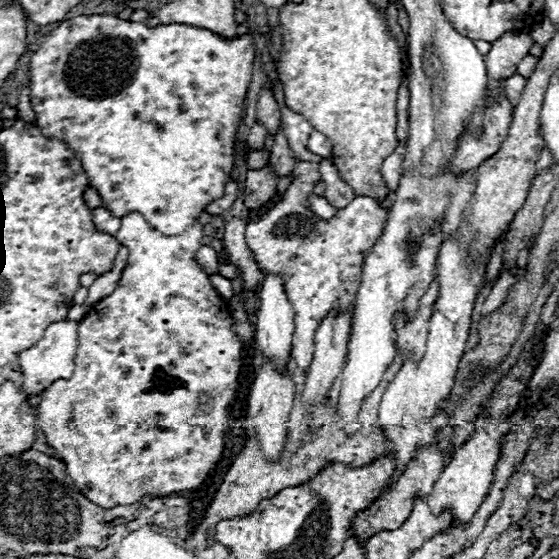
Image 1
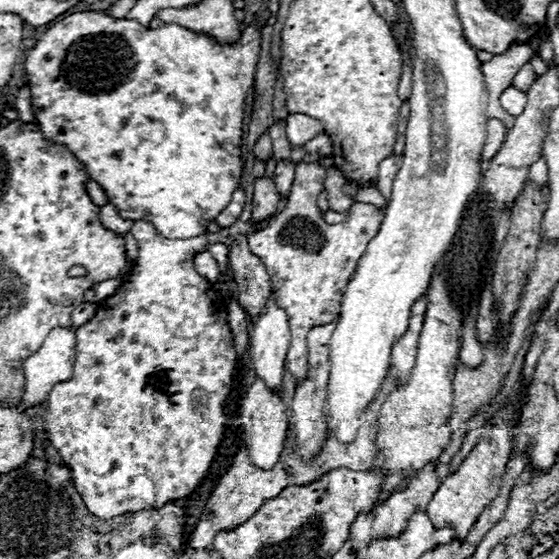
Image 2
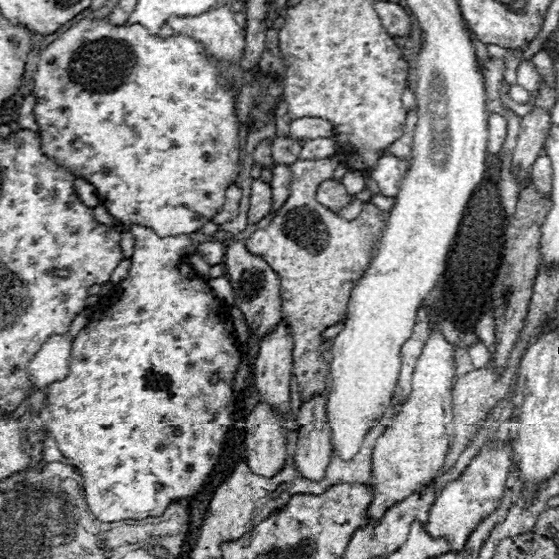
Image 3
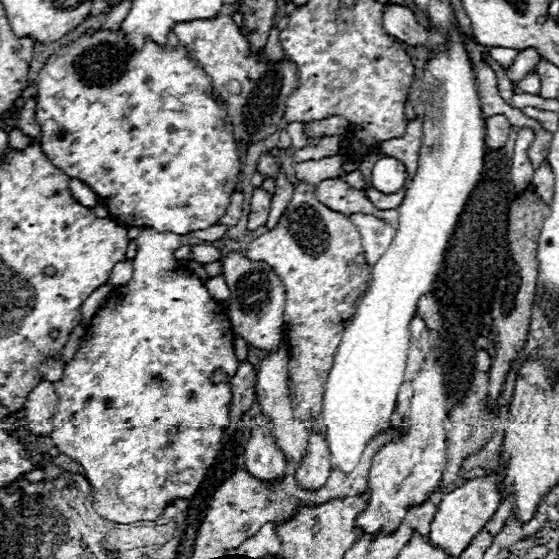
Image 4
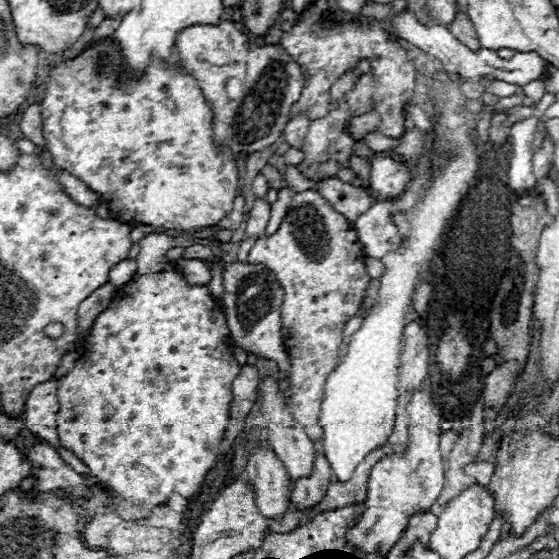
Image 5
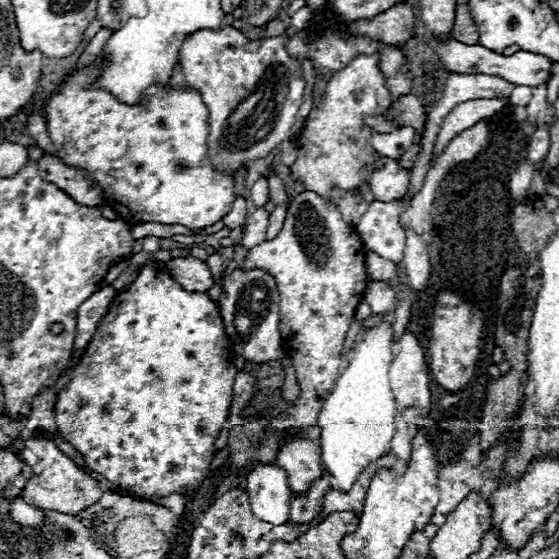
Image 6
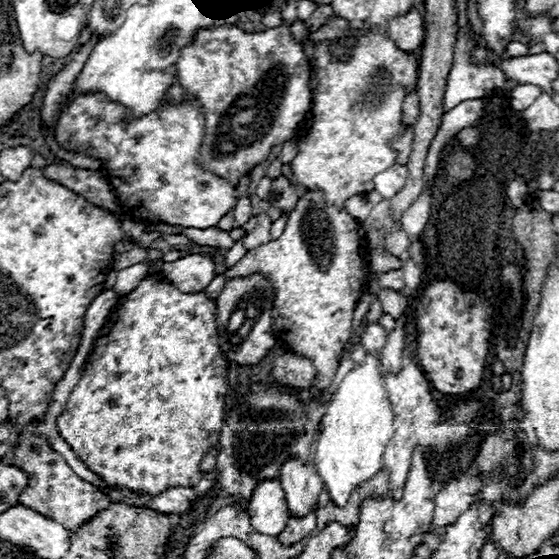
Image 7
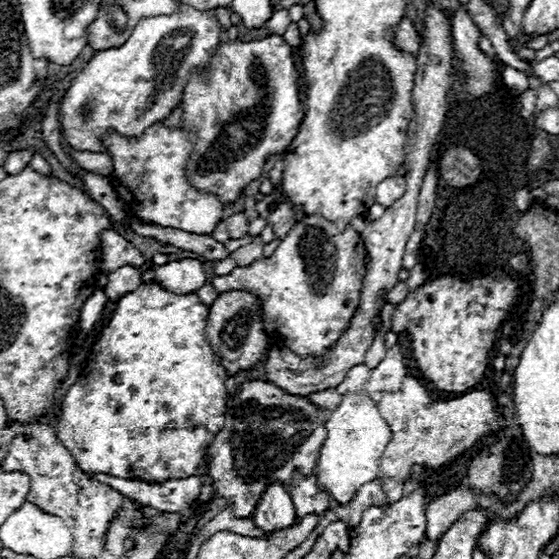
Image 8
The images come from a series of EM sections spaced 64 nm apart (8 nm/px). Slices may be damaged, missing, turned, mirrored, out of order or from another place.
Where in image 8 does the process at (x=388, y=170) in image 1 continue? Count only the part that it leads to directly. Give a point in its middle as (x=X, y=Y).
(x=390, y=191)

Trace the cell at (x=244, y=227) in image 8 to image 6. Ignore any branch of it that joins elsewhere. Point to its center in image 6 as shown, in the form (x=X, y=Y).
(x=235, y=219)

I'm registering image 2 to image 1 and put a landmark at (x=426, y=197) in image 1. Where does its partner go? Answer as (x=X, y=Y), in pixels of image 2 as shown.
(x=422, y=200)

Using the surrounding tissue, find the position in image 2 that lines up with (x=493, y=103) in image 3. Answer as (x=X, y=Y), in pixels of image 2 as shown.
(x=491, y=109)

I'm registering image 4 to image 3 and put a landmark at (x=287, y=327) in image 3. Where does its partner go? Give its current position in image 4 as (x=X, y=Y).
(x=287, y=327)

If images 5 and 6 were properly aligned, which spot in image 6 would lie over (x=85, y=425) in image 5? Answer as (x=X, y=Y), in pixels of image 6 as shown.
(x=85, y=425)

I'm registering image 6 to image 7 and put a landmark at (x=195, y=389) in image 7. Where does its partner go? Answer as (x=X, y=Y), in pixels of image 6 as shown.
(x=199, y=388)

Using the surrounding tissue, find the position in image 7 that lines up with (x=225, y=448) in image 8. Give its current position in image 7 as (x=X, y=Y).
(x=220, y=453)

